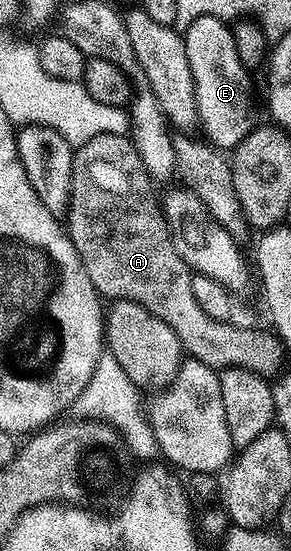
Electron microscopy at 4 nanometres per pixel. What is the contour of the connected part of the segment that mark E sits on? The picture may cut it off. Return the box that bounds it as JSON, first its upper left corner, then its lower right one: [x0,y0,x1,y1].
[182,16,255,151]

